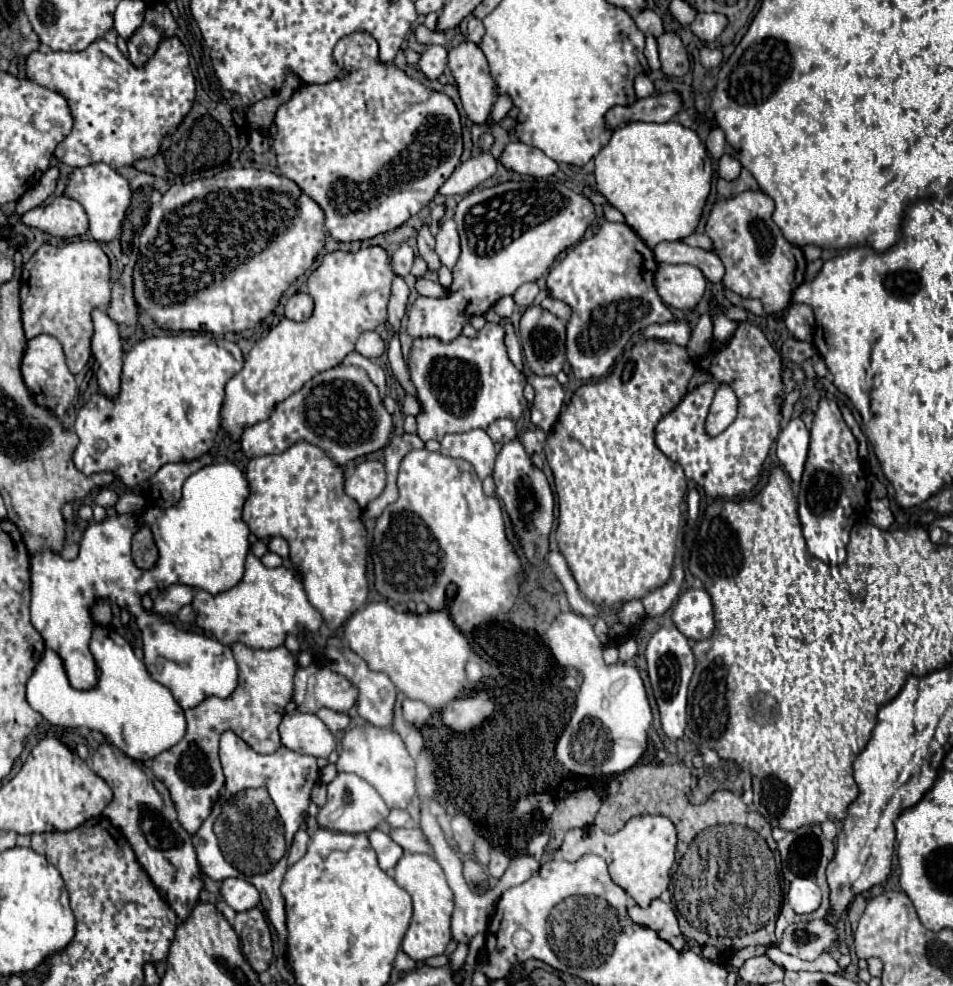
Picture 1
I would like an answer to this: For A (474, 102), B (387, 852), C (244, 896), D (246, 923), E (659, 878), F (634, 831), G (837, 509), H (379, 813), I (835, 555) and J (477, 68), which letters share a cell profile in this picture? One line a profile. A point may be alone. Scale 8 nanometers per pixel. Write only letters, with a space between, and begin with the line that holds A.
A J
B
C
D
E F
G I
H

